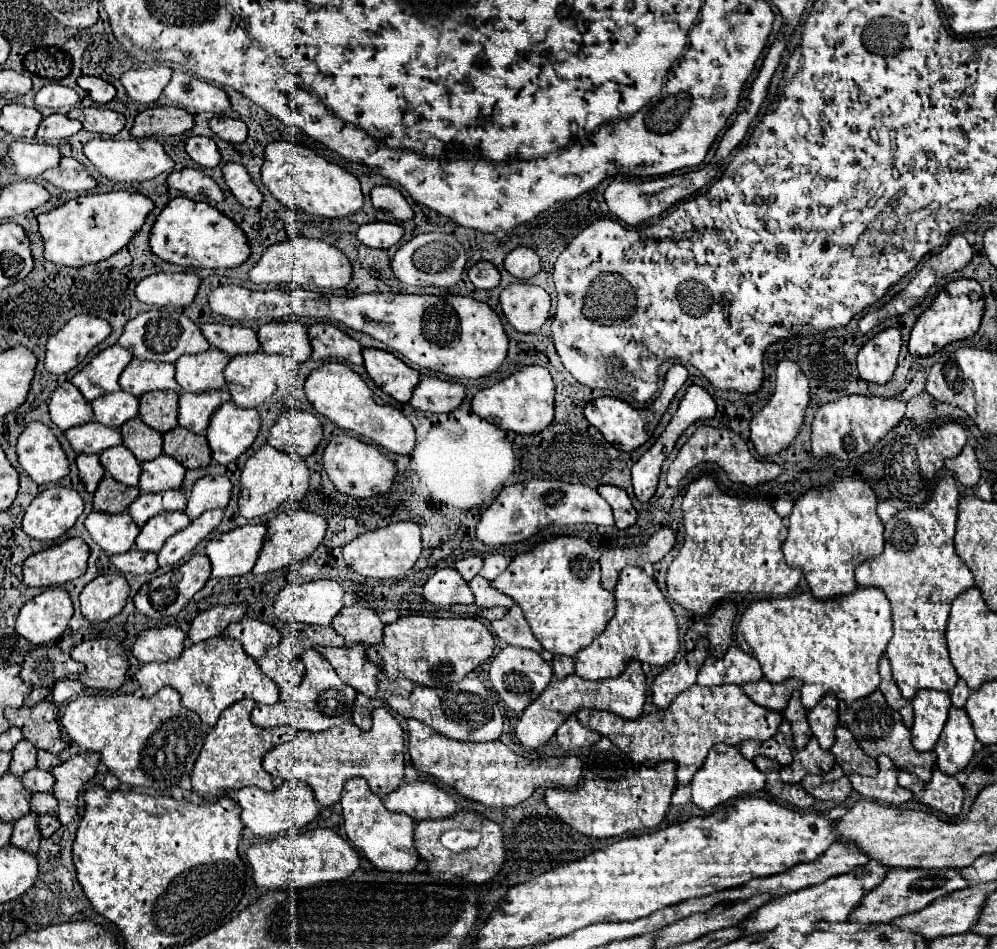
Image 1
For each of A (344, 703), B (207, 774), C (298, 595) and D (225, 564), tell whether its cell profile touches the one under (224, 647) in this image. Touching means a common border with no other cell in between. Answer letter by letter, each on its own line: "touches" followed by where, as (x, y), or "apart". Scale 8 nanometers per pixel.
A: touches (266, 704)
B: touches (232, 704)
C: apart
D: apart

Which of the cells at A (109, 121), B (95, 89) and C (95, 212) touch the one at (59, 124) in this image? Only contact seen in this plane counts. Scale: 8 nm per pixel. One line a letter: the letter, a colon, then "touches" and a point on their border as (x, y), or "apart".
A: touches (75, 120)
B: apart
C: apart

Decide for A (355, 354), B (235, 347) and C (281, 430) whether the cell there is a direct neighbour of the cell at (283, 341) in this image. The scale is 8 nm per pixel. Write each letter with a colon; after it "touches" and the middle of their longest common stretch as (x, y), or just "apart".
A: touches (309, 342)
B: touches (258, 340)
C: apart

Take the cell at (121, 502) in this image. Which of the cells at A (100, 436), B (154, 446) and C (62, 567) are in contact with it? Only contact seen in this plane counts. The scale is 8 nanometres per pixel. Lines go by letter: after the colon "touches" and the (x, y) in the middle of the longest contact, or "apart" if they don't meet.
A: apart
B: apart
C: apart

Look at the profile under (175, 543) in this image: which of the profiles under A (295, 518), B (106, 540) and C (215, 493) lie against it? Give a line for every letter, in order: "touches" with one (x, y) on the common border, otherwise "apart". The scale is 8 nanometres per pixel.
A: apart
B: apart
C: touches (207, 510)

